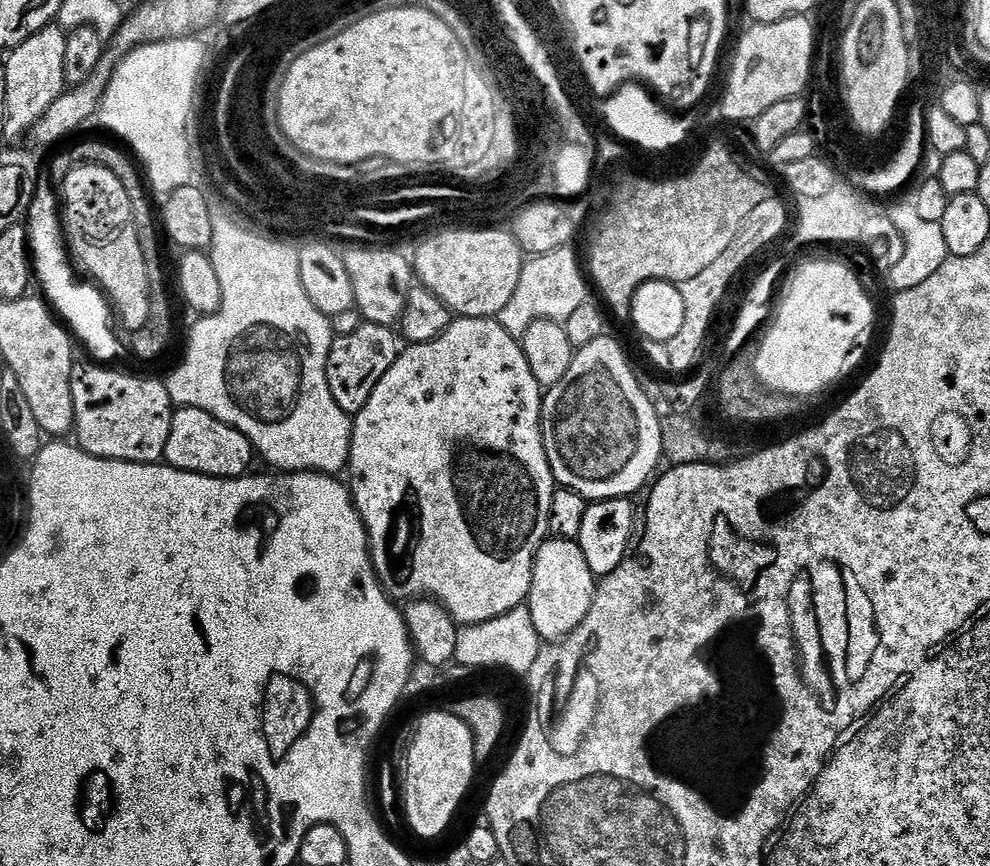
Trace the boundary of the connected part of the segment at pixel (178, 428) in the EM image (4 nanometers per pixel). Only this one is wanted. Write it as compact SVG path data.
M177 407L172 414L170 438L166 438L164 460L169 468L193 472L203 476L219 476L221 480L235 480L249 471L254 461L254 449L240 431L206 410Z

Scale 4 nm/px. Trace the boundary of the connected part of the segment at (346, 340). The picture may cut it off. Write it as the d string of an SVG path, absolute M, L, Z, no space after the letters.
M361 322L354 334L333 339L326 374L330 382L330 394L334 394L334 402L338 402L344 412L355 414L362 410L362 406L366 406L366 402L370 402L374 386L378 386L378 382L382 382L382 374L394 366L398 355L396 340L397 333L389 325L367 322Z

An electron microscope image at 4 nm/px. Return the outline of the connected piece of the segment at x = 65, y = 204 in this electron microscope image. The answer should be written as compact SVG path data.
M83 163L73 167L62 183L62 224L66 229L67 247L78 264L80 259L81 266L93 276L91 279L102 289L119 323L121 320L129 333L142 330L150 318L150 282L147 281L146 261L138 242L135 218L126 186L101 165Z

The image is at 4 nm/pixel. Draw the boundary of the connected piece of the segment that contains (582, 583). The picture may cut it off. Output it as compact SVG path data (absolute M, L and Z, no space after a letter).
M545 540L536 555L532 585L526 601L530 618L534 618L534 630L538 630L541 641L563 641L571 637L590 614L597 587L598 577L590 570L586 554L582 554L576 540Z

